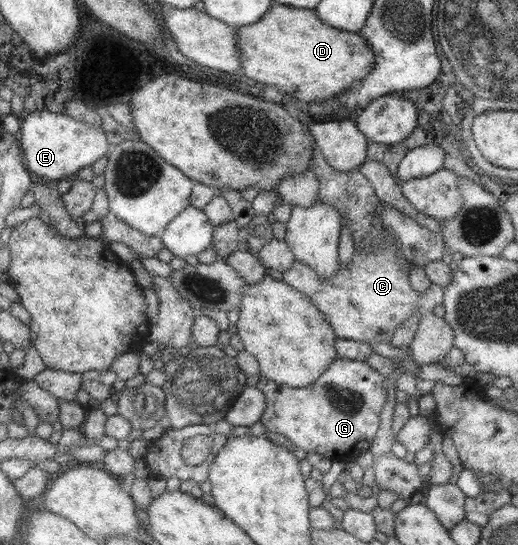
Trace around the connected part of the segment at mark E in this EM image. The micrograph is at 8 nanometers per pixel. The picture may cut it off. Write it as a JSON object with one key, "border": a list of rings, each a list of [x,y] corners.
{"border":[[[36,111],[23,114],[18,134],[25,169],[35,179],[64,180],[78,170],[94,164],[94,161],[106,156],[110,145],[106,142],[102,128],[86,126],[64,114]]]}

